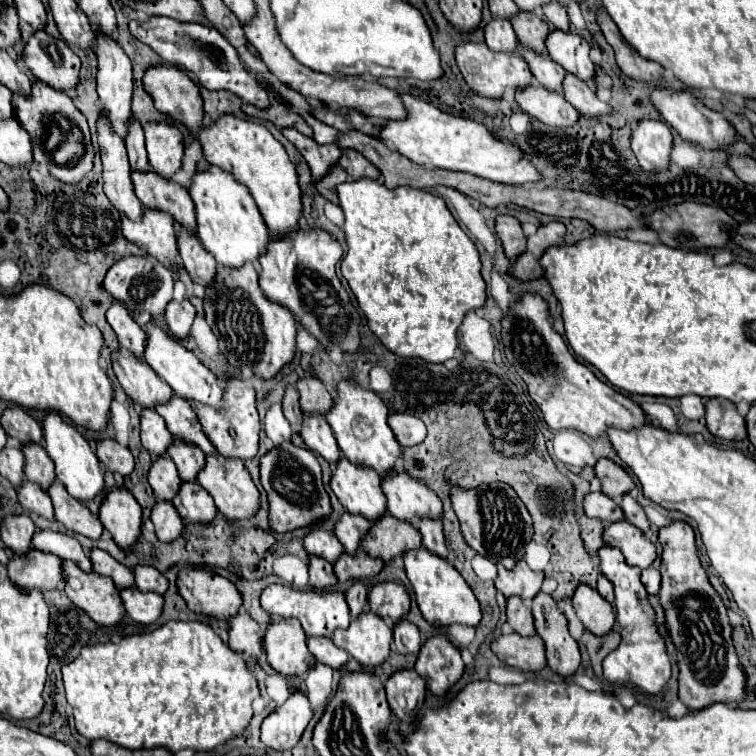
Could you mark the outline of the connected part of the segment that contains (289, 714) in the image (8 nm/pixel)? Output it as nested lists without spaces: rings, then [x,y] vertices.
[[[294,692],[262,722],[262,742],[272,750],[292,750],[312,718],[308,698]]]

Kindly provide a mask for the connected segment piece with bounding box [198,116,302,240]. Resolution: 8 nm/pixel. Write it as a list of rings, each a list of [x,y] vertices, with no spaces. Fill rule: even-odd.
[[[224,116],[216,124],[204,128],[198,140],[202,144],[204,158],[212,166],[230,172],[240,184],[244,184],[250,190],[270,234],[276,240],[300,228],[302,190],[298,186],[296,168],[290,162],[284,146],[272,138],[266,126],[234,116]]]

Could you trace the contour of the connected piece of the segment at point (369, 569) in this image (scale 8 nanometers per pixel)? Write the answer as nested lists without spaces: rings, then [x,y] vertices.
[[[360,550],[356,556],[350,556],[344,552],[342,558],[334,564],[334,572],[336,572],[340,584],[374,578],[380,574],[382,568],[384,568],[384,562],[366,556],[364,550]]]

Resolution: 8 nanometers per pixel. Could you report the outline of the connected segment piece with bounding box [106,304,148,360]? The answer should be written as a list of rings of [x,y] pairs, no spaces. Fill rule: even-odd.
[[[114,304],[108,314],[106,314],[108,324],[114,328],[118,334],[122,350],[130,352],[132,356],[144,360],[144,350],[146,350],[146,332],[132,320],[128,310],[122,304]]]

